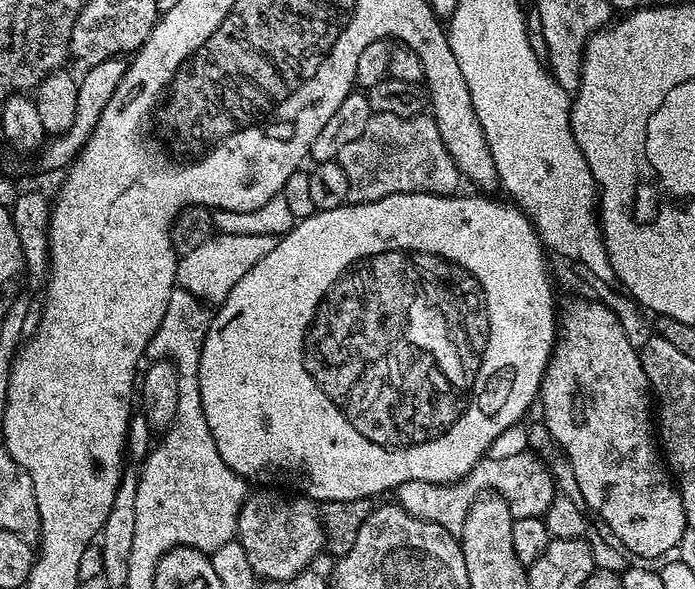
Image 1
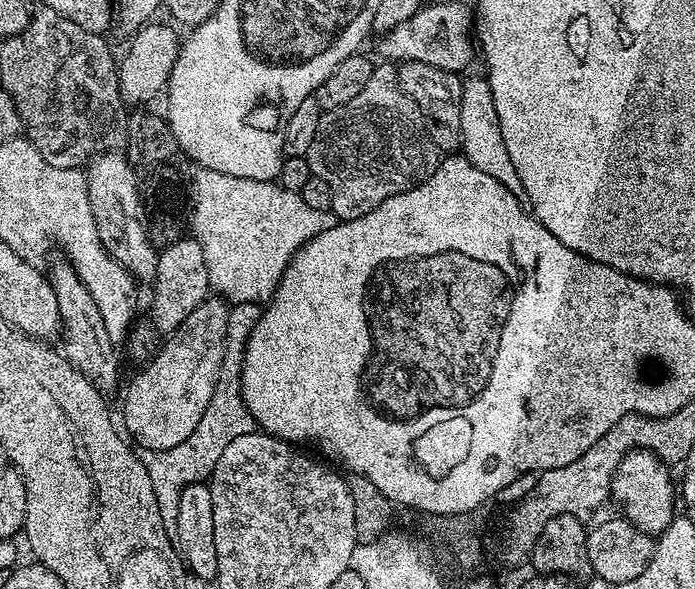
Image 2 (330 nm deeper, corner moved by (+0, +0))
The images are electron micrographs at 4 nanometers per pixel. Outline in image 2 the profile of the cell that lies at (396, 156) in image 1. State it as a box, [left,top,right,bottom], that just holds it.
[307,63,441,221]

